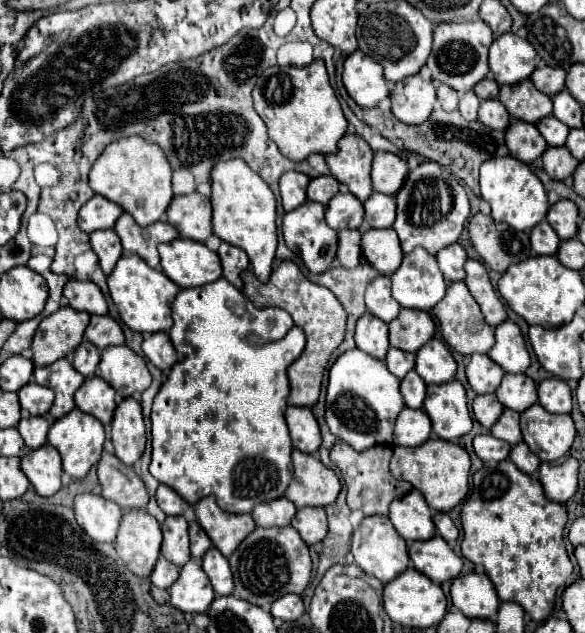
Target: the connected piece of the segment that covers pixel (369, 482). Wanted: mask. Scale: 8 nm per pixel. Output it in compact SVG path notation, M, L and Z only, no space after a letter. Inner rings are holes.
M339 441L331 449L331 461L341 471L345 483L347 483L347 505L351 509L361 509L365 515L387 515L389 503L397 497L407 495L413 485L407 481L399 481L389 473L389 461L393 455L391 445L375 445L367 451L355 451L351 445Z

